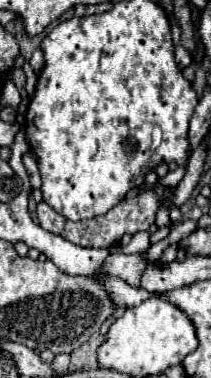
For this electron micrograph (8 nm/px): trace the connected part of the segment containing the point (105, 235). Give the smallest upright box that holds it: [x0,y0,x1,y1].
[37,191,163,249]

